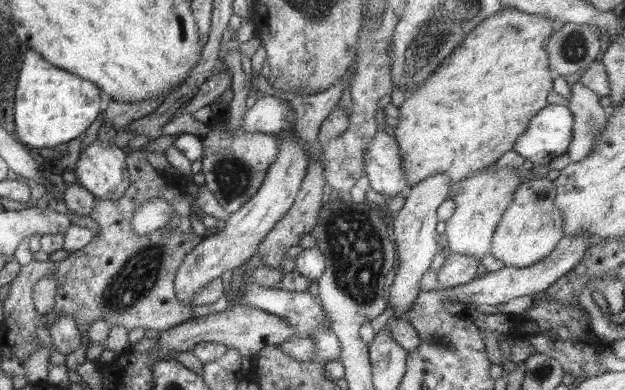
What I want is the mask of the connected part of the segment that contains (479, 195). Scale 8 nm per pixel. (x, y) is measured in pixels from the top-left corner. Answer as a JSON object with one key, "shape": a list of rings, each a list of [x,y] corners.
{"shape":[[[498,167],[495,171],[468,176],[460,181],[451,183],[449,195],[456,204],[454,214],[446,221],[445,234],[448,239],[446,250],[449,253],[482,259],[490,249],[492,235],[505,215],[509,205],[513,203],[515,193],[525,180],[514,168]]]}

